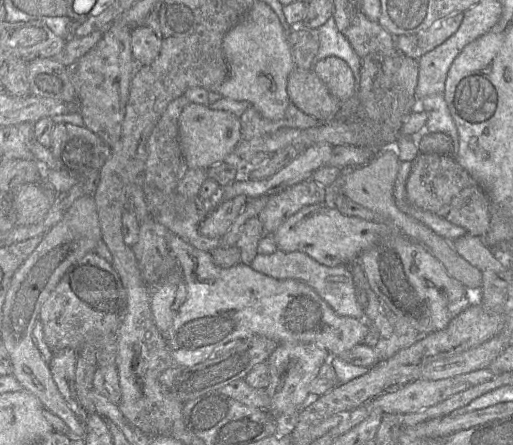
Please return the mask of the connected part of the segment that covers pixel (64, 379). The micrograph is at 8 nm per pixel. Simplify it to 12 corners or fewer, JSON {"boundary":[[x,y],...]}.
{"boundary":[[77,351],[53,353],[48,366],[61,396],[84,424],[73,395]]}

